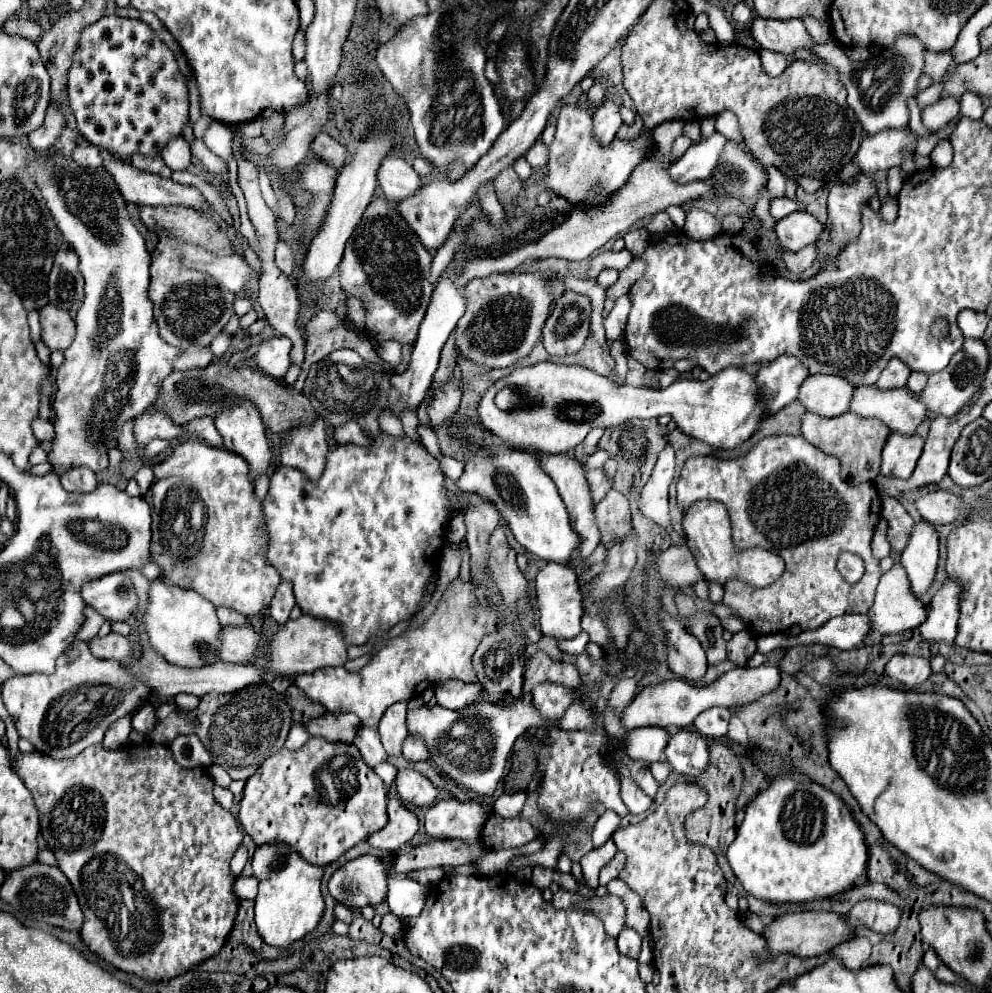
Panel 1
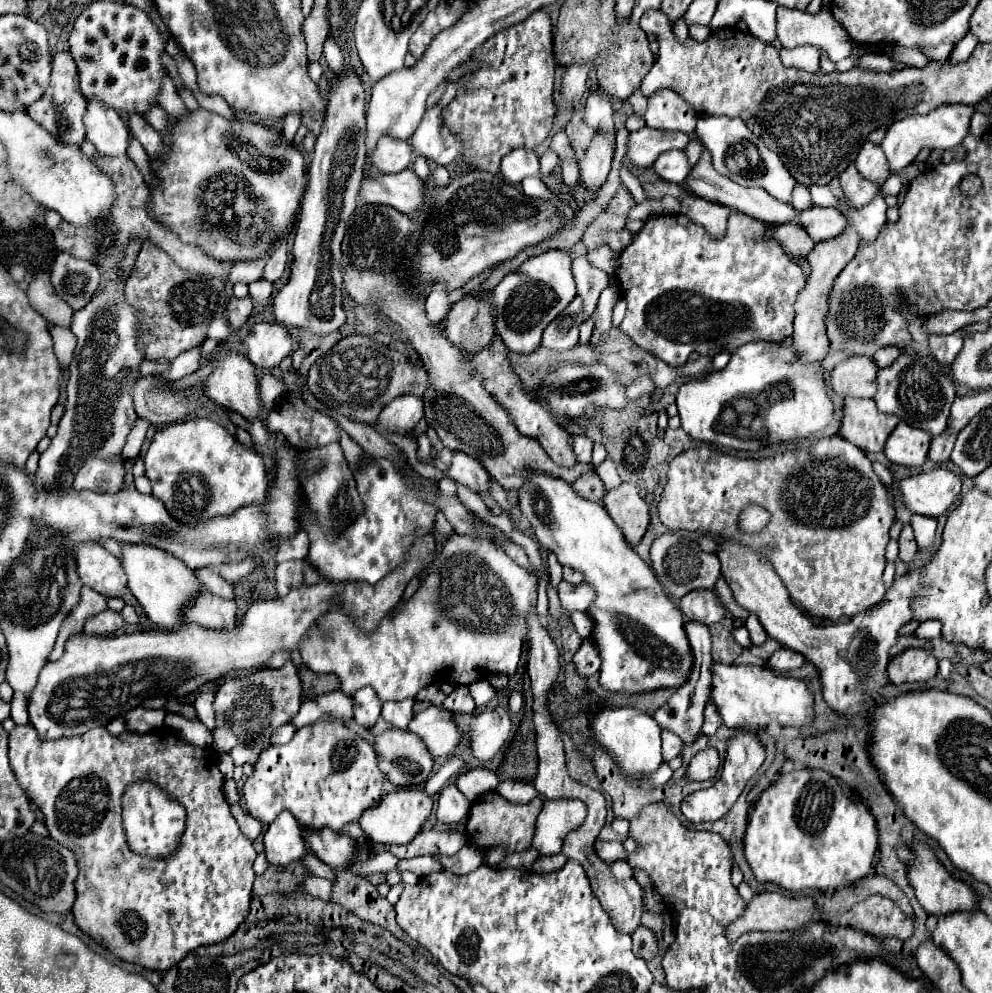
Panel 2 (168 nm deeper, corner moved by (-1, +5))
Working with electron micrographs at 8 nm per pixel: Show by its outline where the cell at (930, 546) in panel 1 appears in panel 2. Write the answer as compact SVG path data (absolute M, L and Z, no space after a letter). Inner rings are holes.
M912 514L910 526L914 530L914 538L918 544L920 552L926 552L934 544L934 534L936 534L936 520L920 514Z

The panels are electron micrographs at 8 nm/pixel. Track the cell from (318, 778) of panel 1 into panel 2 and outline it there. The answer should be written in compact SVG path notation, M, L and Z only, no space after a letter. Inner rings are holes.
M318 722L314 726L300 728L292 738L292 742L284 746L274 744L258 756L254 772L252 776L248 776L242 788L242 808L250 816L260 820L264 826L272 824L282 810L288 810L294 814L302 830L320 832L324 828L330 828L340 834L348 824L358 822L364 810L380 804L380 798L384 794L382 788L384 788L384 772L378 768L374 748L368 742L364 742L356 732L338 722Z

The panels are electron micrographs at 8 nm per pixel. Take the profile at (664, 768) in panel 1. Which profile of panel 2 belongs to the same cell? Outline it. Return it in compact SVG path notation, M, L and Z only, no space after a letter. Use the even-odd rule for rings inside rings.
M662 730L662 756L664 756L664 762L676 758L680 754L682 746L684 744L682 744L682 740L676 734L672 734L668 730Z

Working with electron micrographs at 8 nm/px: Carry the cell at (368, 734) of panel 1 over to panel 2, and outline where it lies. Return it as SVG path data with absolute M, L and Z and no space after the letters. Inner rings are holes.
M358 690L352 696L352 700L354 700L354 718L356 718L356 722L362 728L370 730L380 716L382 702L376 698L374 690Z

